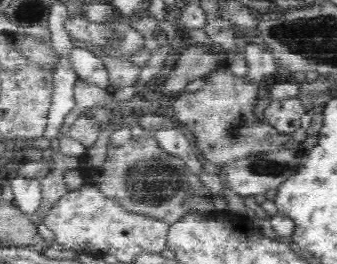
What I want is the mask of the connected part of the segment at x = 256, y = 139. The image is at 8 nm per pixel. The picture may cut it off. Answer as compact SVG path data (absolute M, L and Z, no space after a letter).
M228 71L210 72L204 78L205 84L194 92L185 92L173 103L178 123L186 126L196 137L203 157L220 166L236 159L246 159L249 155L271 152L293 141L290 135L279 135L263 117L254 114L258 101L258 85L245 78L236 77Z

